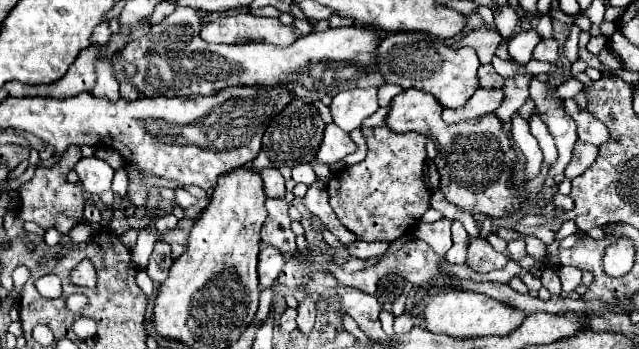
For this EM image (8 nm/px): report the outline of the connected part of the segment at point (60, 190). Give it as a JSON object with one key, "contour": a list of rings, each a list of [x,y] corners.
{"contour":[[[69,146],[57,164],[45,168],[37,168],[35,170],[35,176],[21,184],[19,188],[19,210],[17,214],[27,220],[27,222],[35,222],[39,224],[43,230],[47,228],[53,228],[53,222],[55,222],[55,216],[57,214],[67,214],[69,218],[75,218],[75,220],[81,220],[83,216],[83,204],[85,204],[85,198],[83,198],[83,190],[79,184],[71,184],[67,182],[67,172],[77,164],[77,160],[81,158],[81,148],[79,146]]]}

